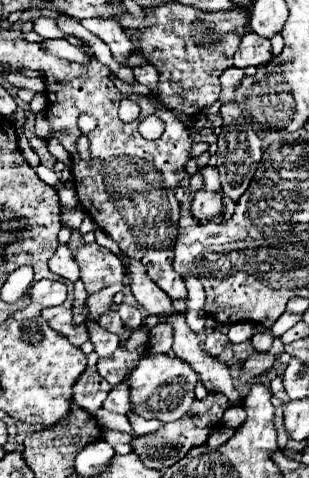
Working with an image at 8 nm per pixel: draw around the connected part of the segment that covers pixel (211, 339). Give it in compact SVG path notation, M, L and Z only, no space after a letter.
M211 330L209 336L207 336L207 340L205 340L205 344L203 344L203 348L205 348L205 352L207 352L209 356L219 356L227 342L229 342L229 340L227 340L225 334L221 334L219 330Z

